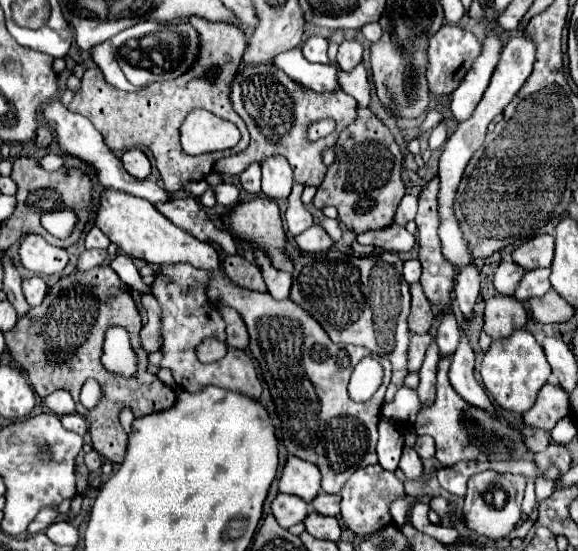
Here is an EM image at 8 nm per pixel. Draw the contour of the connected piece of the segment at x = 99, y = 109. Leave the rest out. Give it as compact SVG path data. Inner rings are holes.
M191 16L189 22L197 28L201 36L201 54L199 54L197 64L193 64L193 68L185 76L181 76L181 80L151 84L149 88L129 94L107 84L103 72L97 66L91 66L83 74L81 92L75 94L73 102L67 106L71 112L79 112L87 116L91 124L103 134L105 144L111 150L119 152L119 150L147 146L155 158L155 166L169 194L183 191L183 186L187 182L205 179L211 174L213 164L219 158L219 154L191 156L181 150L179 126L193 108L205 108L213 112L215 116L225 116L225 120L233 122L241 130L241 142L235 148L227 150L227 156L239 154L241 150L249 146L249 132L245 128L245 122L233 112L231 100L229 100L229 84L233 82L237 66L241 64L247 38L241 32L241 28L235 24L209 22L199 16ZM191 170L197 170L197 172L191 172Z

